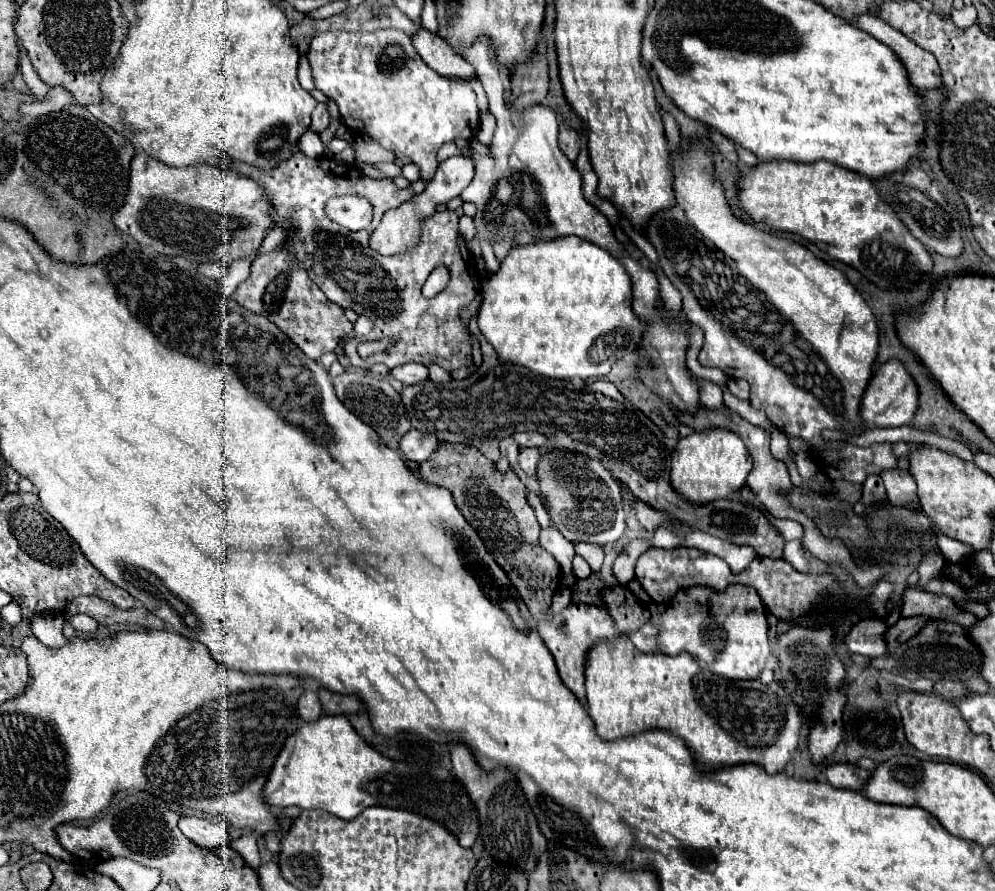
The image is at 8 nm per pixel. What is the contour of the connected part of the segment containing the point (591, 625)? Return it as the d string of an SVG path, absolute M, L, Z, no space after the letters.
M572 602L560 614L546 614L538 622L538 632L540 632L546 648L552 652L552 656L556 660L562 682L584 702L586 700L586 692L584 692L584 656L586 656L586 652L596 642L612 642L618 636L610 612L604 606Z

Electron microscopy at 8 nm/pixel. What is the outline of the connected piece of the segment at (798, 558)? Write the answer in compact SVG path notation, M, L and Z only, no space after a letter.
M786 542L786 546L784 546L784 560L788 560L800 572L808 572L810 570L810 562L804 556L804 546L802 544L788 544Z

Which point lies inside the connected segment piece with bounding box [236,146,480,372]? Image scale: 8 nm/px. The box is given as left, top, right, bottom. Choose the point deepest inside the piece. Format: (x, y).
(389, 288)

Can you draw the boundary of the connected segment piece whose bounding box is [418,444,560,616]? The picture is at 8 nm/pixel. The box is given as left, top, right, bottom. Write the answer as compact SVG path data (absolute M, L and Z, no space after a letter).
M442 444L434 450L430 460L418 464L418 474L422 480L444 486L452 492L458 510L478 532L492 558L504 568L528 610L534 616L548 612L560 578L560 564L538 544L540 524L534 508L526 500L526 486L520 482L516 472L508 470L498 474L494 470L494 462L472 446Z

